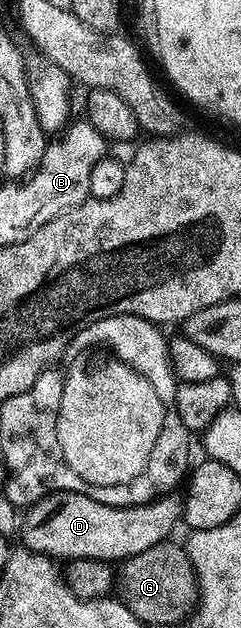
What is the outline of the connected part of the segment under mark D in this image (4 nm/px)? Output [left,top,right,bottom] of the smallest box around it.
[23,493,185,560]

